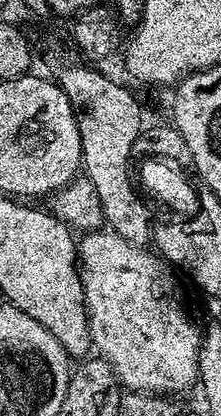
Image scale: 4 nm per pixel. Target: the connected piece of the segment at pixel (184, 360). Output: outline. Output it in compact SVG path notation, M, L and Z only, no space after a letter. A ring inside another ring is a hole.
M99 228L93 232L86 232L81 235L81 240L77 243L78 252L78 273L82 276L82 291L84 292L84 300L86 301L86 316L90 320L90 340L96 347L97 353L105 358L113 368L114 373L118 375L118 381L127 391L145 392L147 394L164 394L167 396L178 396L181 390L190 390L199 385L200 377L198 375L198 347L202 344L203 331L198 330L198 326L192 319L186 315L186 310L174 298L166 295L166 290L160 283L166 278L166 270L168 266L165 261L157 253L151 252L149 249L141 246L133 246L130 242L125 242L120 235L107 232L105 229Z

